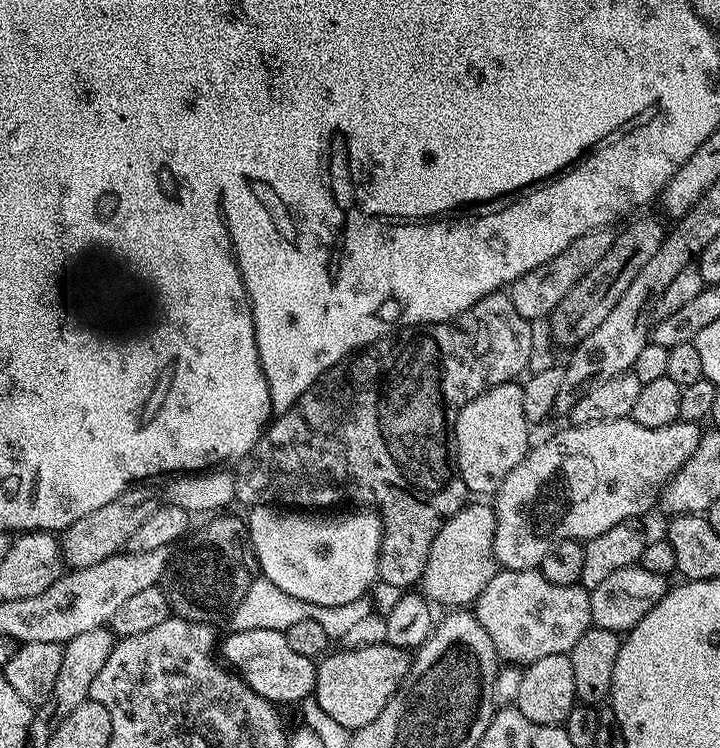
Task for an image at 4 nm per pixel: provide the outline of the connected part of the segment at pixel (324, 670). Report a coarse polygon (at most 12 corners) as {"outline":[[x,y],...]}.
{"outline":[[388,643],[317,663],[314,697],[336,728],[382,714],[412,665]]}

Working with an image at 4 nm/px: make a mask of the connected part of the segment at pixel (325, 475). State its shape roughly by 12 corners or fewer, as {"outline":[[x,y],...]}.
{"outline":[[507,291],[319,376],[236,500],[384,522],[419,585],[469,499],[456,413],[528,367]]}

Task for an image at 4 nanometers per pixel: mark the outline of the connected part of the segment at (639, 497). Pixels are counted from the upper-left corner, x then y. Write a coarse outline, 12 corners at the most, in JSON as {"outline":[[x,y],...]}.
{"outline":[[700,424],[567,426],[496,491],[501,569],[657,507]]}

